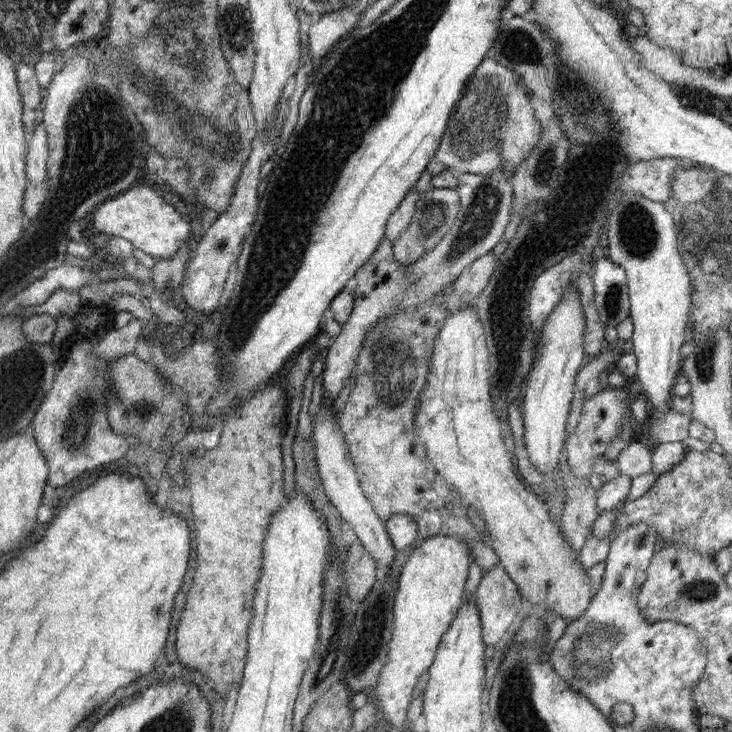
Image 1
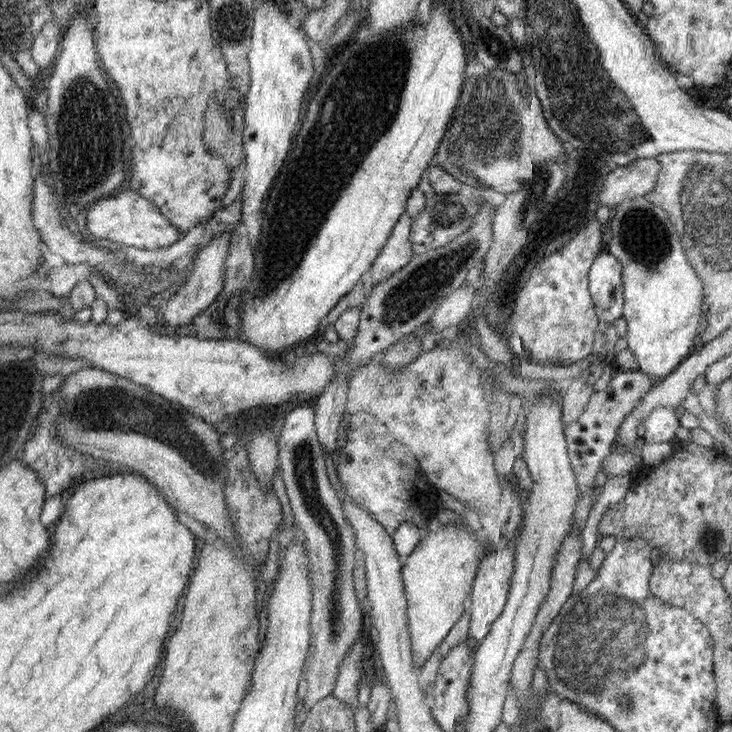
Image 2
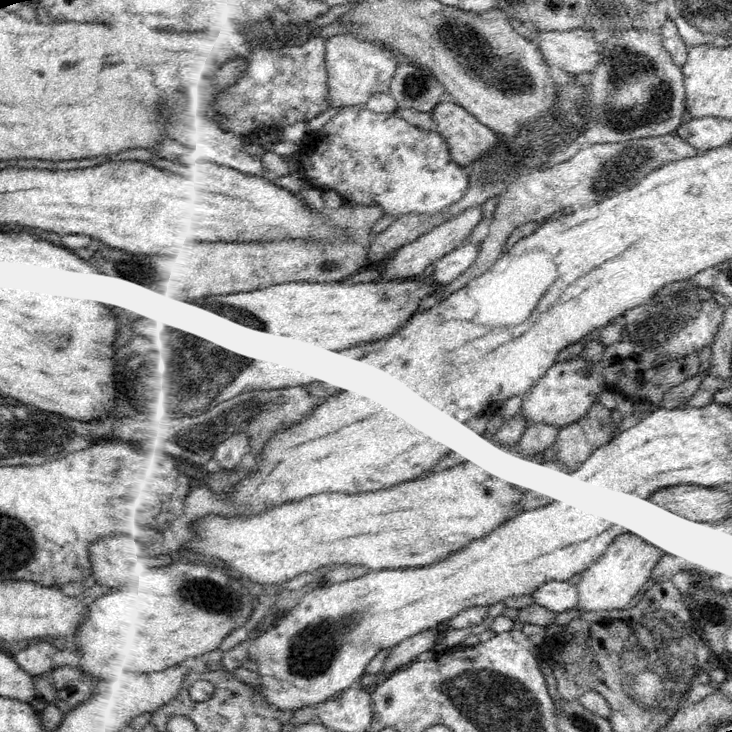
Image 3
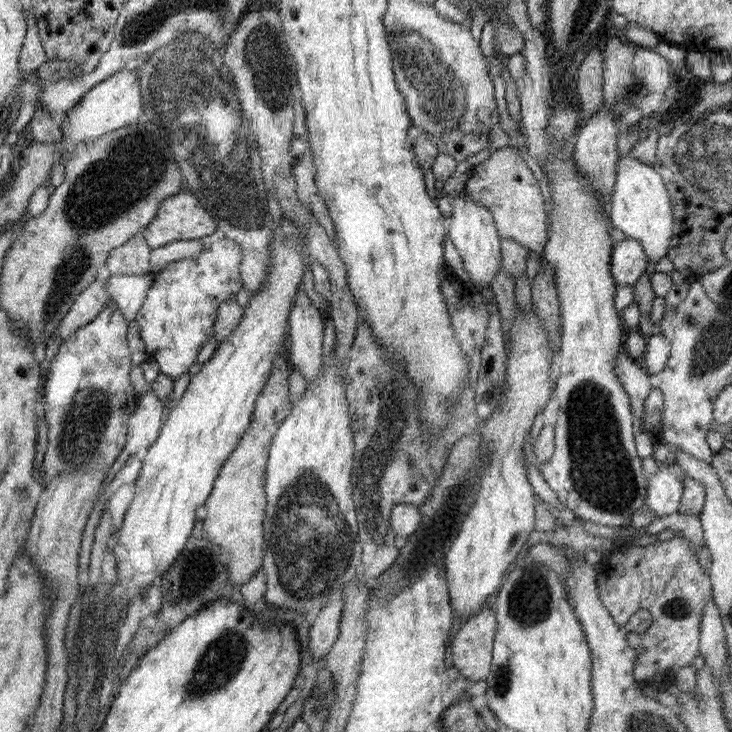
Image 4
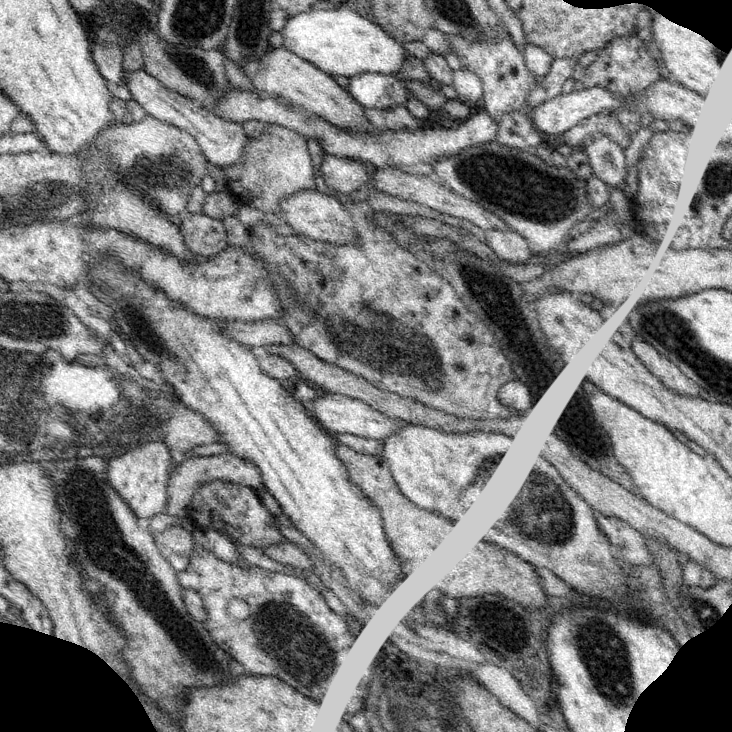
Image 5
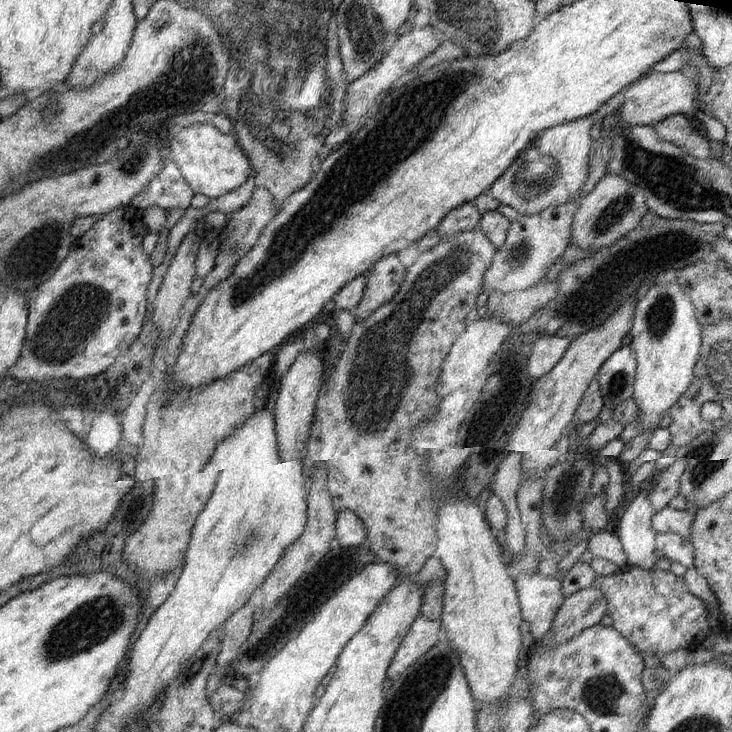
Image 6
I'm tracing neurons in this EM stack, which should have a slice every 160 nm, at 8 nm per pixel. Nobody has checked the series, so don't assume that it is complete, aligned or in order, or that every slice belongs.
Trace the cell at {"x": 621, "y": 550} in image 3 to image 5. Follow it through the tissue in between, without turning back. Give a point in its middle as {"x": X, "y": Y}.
{"x": 344, "y": 42}

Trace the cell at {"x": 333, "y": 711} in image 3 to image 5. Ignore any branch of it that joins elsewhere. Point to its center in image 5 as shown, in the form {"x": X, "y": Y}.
{"x": 606, "y": 157}

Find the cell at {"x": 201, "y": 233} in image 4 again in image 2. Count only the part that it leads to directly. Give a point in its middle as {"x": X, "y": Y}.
{"x": 129, "y": 218}

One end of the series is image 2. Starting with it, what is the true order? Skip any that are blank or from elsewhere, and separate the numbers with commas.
2, 1, 6, 5, 4, 3

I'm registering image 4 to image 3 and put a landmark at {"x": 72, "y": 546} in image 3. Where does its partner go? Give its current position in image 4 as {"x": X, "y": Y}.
{"x": 438, "y": 692}

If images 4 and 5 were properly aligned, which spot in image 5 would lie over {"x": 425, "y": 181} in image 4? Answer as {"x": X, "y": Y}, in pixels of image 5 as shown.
{"x": 213, "y": 229}

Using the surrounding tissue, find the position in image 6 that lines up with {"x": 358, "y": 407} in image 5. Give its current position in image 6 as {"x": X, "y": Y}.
{"x": 313, "y": 366}

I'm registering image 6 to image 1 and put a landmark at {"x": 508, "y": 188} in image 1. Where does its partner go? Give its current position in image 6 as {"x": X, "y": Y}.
{"x": 551, "y": 248}

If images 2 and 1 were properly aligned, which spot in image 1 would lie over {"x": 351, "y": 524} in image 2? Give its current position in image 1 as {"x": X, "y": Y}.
{"x": 352, "y": 516}

